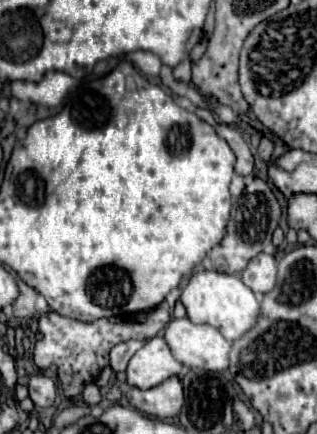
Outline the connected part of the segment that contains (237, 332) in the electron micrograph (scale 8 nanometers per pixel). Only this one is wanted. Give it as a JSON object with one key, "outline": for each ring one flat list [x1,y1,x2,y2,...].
{"outline":[[201,270,201,272,195,272,189,278,187,286,183,288,179,300,187,308,187,318,193,324,211,324,227,340,241,338,257,322,259,300,241,282,241,278,235,276,235,274,223,274,223,272,217,272,217,270]]}

